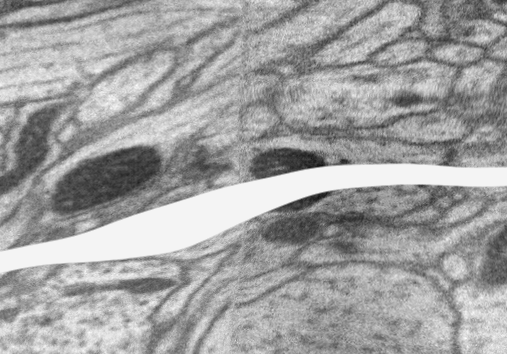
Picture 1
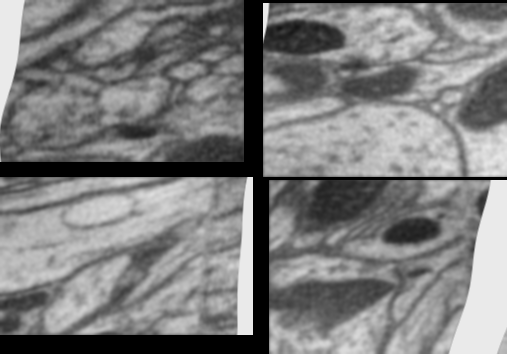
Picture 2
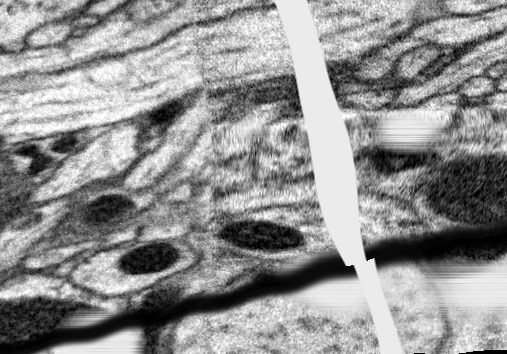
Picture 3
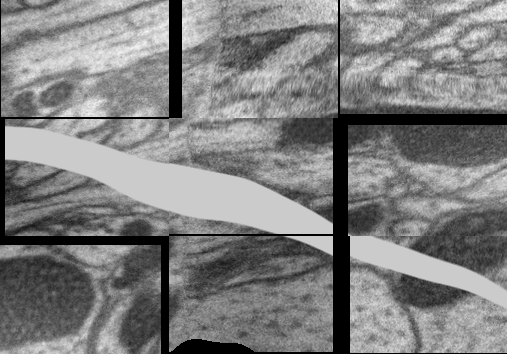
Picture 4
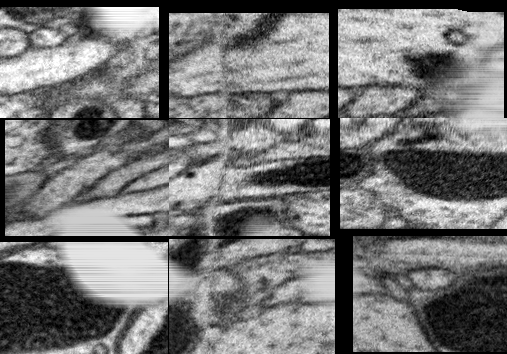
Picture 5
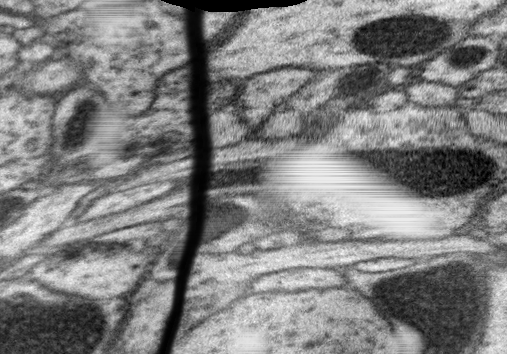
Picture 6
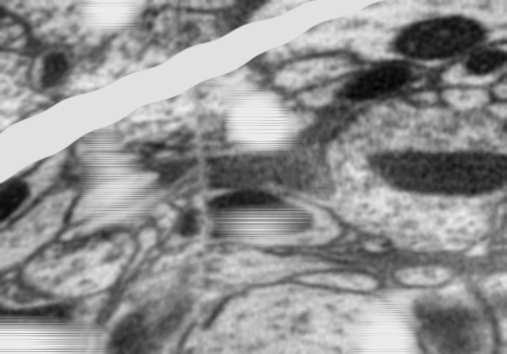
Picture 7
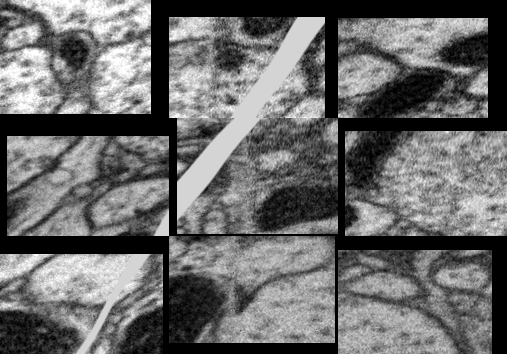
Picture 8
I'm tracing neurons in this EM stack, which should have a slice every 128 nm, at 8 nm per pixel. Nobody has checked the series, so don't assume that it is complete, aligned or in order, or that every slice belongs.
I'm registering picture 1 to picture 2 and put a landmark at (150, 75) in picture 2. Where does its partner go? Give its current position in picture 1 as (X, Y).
(431, 63)

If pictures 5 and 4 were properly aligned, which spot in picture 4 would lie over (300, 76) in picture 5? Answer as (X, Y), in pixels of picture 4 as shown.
(308, 15)

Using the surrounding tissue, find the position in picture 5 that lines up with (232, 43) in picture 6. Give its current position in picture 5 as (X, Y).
(282, 52)

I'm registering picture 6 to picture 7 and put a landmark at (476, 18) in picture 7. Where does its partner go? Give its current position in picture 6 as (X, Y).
(462, 15)

